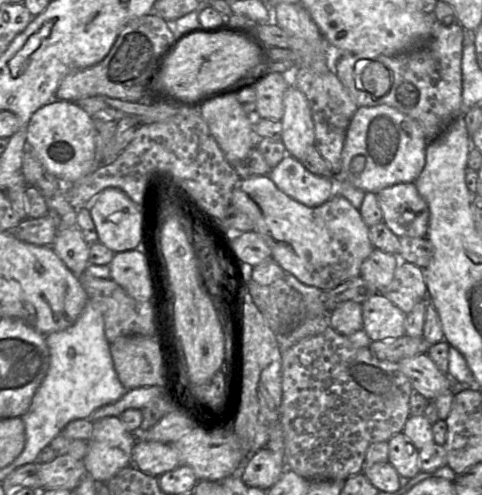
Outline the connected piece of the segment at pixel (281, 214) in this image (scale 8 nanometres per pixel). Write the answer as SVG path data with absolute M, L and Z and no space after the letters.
M268 175L240 179L233 189L231 205L245 213L271 250L271 258L287 274L299 281L330 291L349 279L360 276L364 260L374 246L369 227L359 210L335 193L318 207L307 207L280 191Z

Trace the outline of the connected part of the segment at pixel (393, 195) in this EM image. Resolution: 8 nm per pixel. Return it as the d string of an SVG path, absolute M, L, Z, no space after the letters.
M399 183L376 193L383 223L399 238L425 238L429 207L414 183Z

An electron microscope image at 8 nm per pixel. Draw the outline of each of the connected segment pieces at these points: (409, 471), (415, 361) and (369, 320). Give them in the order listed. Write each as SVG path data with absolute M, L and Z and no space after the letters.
M397 433L388 440L388 462L400 476L412 479L421 472L419 450L403 433Z
M427 353L404 358L397 364L409 378L414 392L429 401L450 390L452 378L441 372Z
M381 293L362 304L363 331L372 342L390 341L405 335L407 315Z

